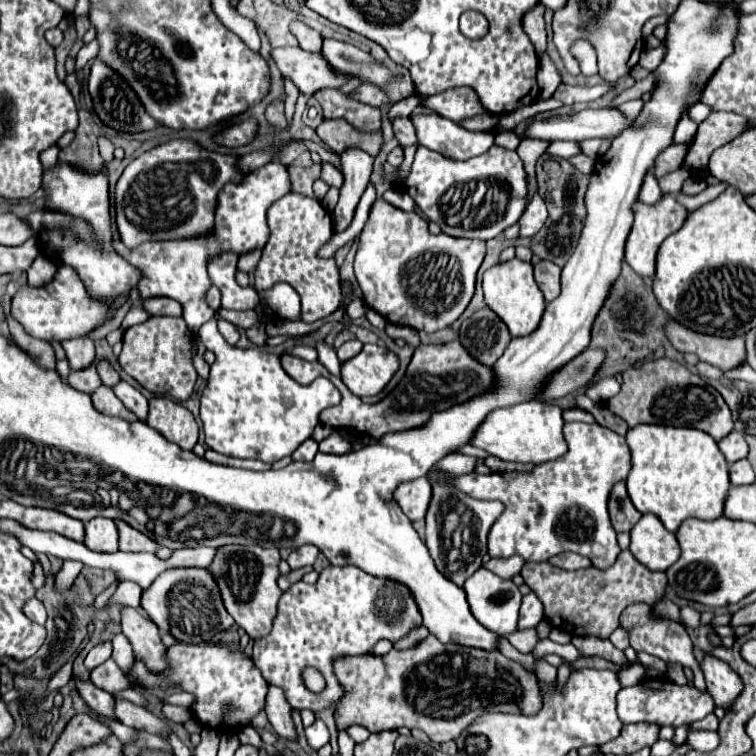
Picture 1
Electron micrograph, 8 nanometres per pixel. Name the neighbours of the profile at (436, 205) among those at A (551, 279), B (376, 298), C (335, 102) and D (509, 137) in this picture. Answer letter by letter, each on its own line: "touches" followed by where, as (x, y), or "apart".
A: apart
B: touches (463, 237)
C: apart
D: touches (504, 147)

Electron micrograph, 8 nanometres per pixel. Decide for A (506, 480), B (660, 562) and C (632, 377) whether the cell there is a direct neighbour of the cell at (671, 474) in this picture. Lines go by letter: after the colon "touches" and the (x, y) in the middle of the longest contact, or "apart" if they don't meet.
A: touches (630, 457)
B: touches (660, 520)
C: touches (677, 426)

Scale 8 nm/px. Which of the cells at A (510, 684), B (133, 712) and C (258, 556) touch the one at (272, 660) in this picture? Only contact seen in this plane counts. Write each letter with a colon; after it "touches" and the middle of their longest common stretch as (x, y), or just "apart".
A: touches (334, 673)
B: apart
C: touches (273, 620)

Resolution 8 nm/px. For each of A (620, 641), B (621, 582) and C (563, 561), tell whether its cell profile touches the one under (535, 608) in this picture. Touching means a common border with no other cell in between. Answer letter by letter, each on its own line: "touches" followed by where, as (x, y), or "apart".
A: apart
B: touches (540, 602)
C: apart

